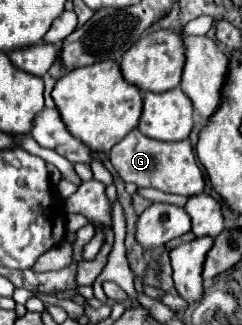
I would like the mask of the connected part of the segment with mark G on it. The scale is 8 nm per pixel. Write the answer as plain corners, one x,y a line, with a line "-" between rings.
132,130
124,140
120,140
110,150
110,162
118,170
118,174
124,182
134,182
138,188
152,186
162,192
194,196
194,194
202,194
204,186
206,186
206,180
198,166
198,160
192,154
190,140
158,142
158,140
148,140
138,130

